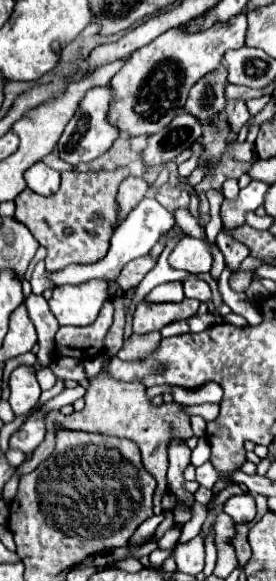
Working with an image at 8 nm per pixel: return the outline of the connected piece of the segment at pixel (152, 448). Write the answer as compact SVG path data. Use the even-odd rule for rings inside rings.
M104 370L94 380L90 380L90 386L86 390L84 400L86 400L86 406L82 412L74 412L70 416L64 416L62 412L54 410L54 412L46 414L46 438L44 438L44 442L34 450L31 458L23 462L16 471L21 475L30 473L52 454L56 422L60 422L62 426L66 426L70 430L84 430L84 432L92 432L92 434L128 438L128 440L138 444L138 448L142 452L144 468L148 468L148 472L152 472L154 480L158 482L153 497L153 513L161 514L164 511L162 496L168 490L168 454L166 454L168 442L172 438L182 438L182 440L187 441L194 436L190 417L183 410L180 410L180 404L176 404L176 402L164 403L160 408L152 406L144 394L142 382L138 382L138 380L136 382L118 382L118 380L112 380Z

